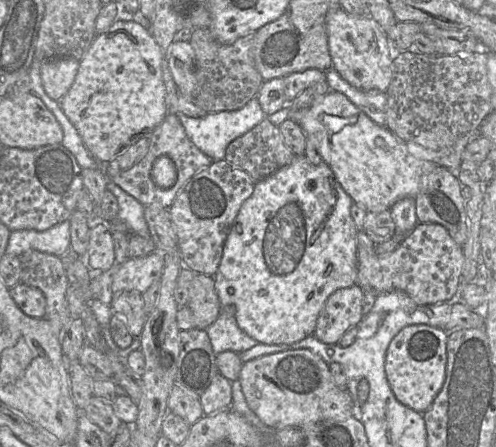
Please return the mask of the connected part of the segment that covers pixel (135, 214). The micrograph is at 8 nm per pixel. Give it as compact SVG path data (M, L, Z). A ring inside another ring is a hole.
M113 181L108 182L107 189L112 192L118 200L118 218L129 227L132 233L145 238L151 237L144 217L145 206Z

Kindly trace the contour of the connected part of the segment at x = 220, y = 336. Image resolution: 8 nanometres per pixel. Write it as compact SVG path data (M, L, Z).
M235 306L223 307L216 321L206 331L216 356L227 350L236 353L245 352L259 344L238 326Z

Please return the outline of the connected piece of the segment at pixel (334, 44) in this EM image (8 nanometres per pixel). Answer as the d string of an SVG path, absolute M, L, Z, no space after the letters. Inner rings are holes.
M342 8L330 9L325 17L332 67L353 87L386 92L393 77L394 50L386 32L370 16L355 16Z

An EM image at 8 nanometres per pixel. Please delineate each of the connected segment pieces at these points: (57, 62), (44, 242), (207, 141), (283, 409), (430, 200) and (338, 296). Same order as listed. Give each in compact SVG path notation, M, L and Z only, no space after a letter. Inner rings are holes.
M75 58L52 59L41 63L42 85L49 97L62 100L75 80L79 63Z
M70 219L45 231L33 229L11 231L5 254L20 257L29 250L37 250L58 257L71 249Z
M257 97L252 98L241 109L234 111L211 112L200 118L189 117L184 114L177 115L189 139L213 161L225 160L228 145L266 118Z
M289 349L247 361L242 365L239 380L249 408L271 430L303 428L319 421L345 420L351 416L360 421L360 405L354 404L347 389L341 389L335 384L329 365L309 349Z
M437 166L422 178L420 190L415 197L416 216L418 223L435 223L443 226L455 243L462 247L467 240L467 215L463 187L455 175L456 173Z
M355 284L332 293L326 300L317 320L315 337L325 344L337 344L363 318L364 291Z

